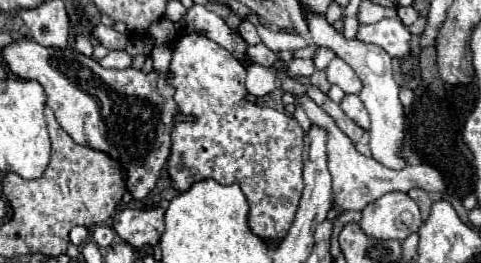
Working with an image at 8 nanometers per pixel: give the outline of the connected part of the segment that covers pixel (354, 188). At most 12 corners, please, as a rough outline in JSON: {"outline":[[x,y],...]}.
{"outline":[[307,94],[295,96],[327,130],[333,204],[329,220],[387,192],[445,190],[427,164],[385,168],[357,152]]}

